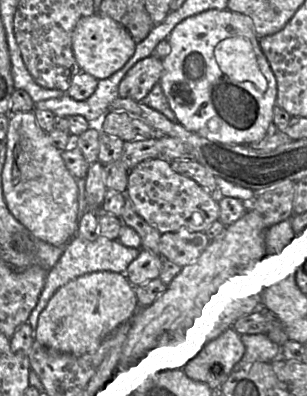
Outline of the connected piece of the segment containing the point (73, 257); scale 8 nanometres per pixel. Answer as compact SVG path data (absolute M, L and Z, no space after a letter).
M76 235L74 238L72 238L66 244L64 252L58 262L48 272L48 276L39 301L29 317L28 324L31 326L33 338L35 338L39 316L45 310L53 295L61 287L80 276L93 272L107 271L124 274L126 276L128 266L138 257L139 252L139 249L124 246L118 240L110 240L101 235L94 241L84 239L79 235Z

